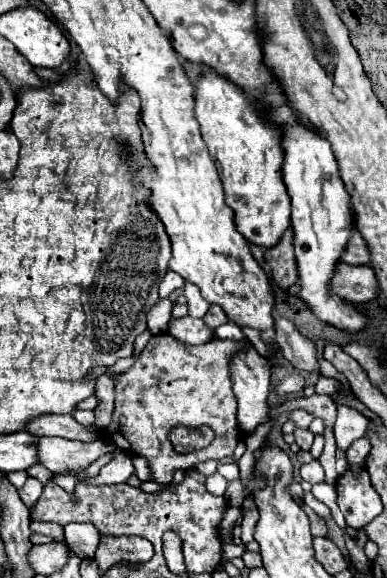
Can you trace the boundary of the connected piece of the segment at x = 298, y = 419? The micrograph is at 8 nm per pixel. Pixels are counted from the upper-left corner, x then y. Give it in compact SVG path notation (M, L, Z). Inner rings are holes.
M296 410L290 413L290 417L288 417L296 427L300 427L300 429L308 429L308 425L310 425L310 421L313 421L314 416L306 413L304 410Z

